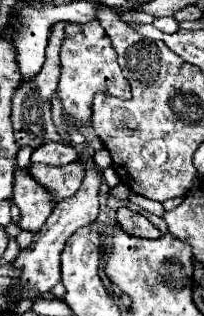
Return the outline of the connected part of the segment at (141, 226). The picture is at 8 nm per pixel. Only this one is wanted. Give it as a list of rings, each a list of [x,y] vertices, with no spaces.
[[[126,207],[118,209],[118,225],[134,237],[144,237],[144,239],[158,239],[162,233],[140,213],[134,213]]]

